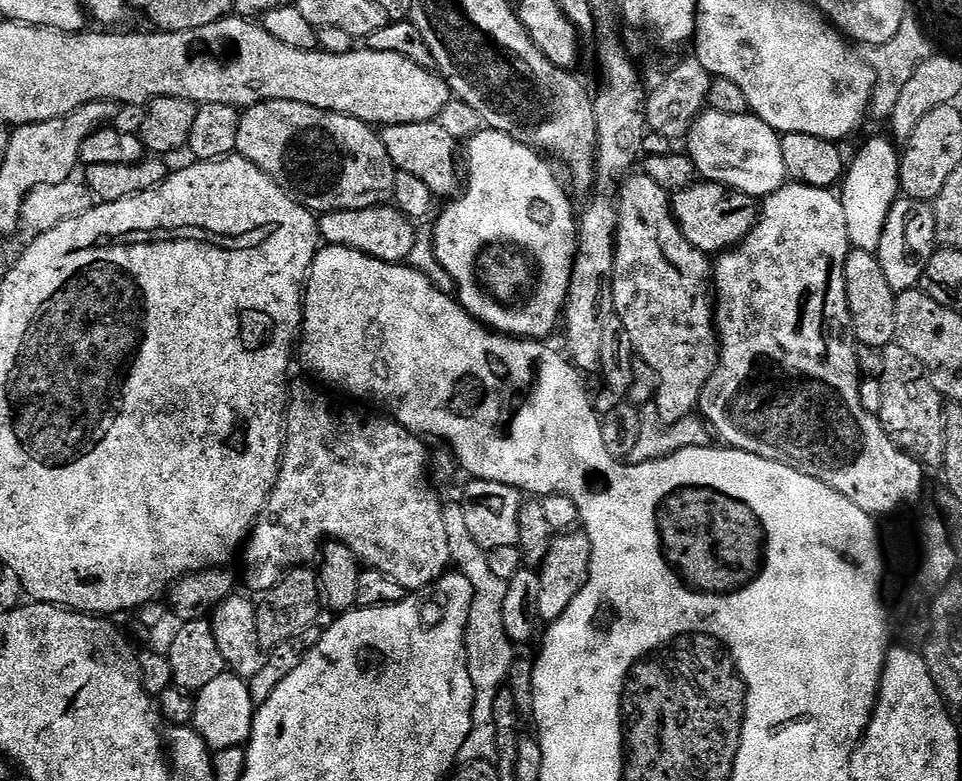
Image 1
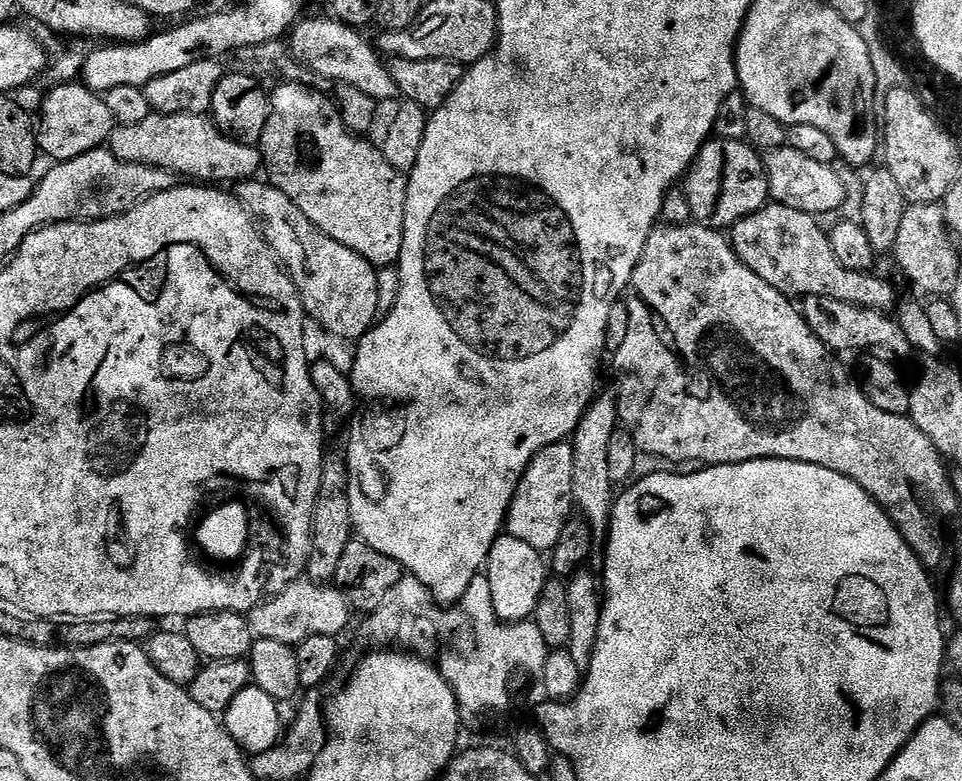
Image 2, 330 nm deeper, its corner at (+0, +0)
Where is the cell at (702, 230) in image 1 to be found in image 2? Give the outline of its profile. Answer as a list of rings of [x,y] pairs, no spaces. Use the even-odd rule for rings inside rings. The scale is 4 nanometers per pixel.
[[[769,202],[762,210],[732,225],[730,243],[740,261],[783,296],[825,296],[838,302],[850,302],[850,306],[891,313],[898,304],[895,286],[872,272],[846,270],[846,266],[834,258],[828,232],[820,229],[816,220],[819,219],[813,213]]]

